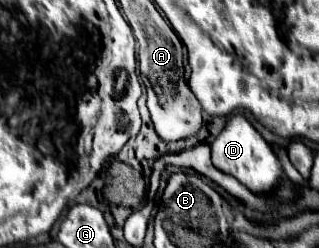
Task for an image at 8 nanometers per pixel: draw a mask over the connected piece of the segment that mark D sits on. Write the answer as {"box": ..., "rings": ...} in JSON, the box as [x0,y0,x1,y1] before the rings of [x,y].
{"box":[212,114,284,194],"rings":[[[234,114],[226,122],[224,130],[212,140],[212,162],[222,172],[232,174],[238,182],[242,182],[254,194],[262,194],[270,190],[284,176],[284,170],[276,154],[272,152],[270,144],[256,132],[256,128],[242,114]]]}

